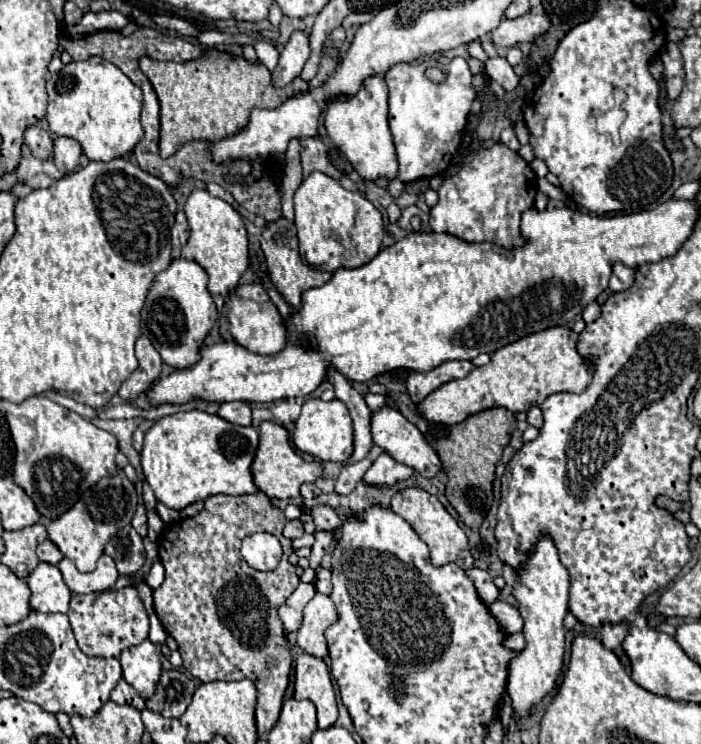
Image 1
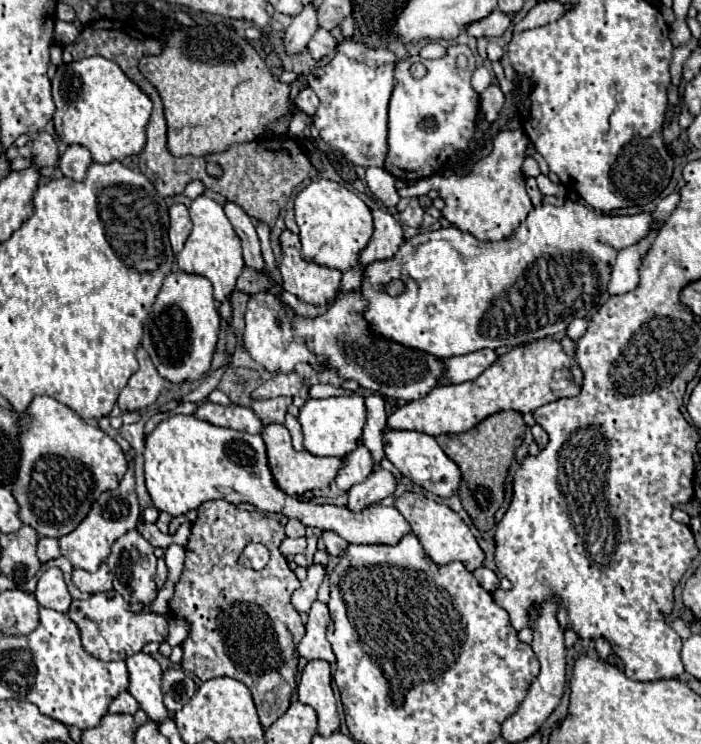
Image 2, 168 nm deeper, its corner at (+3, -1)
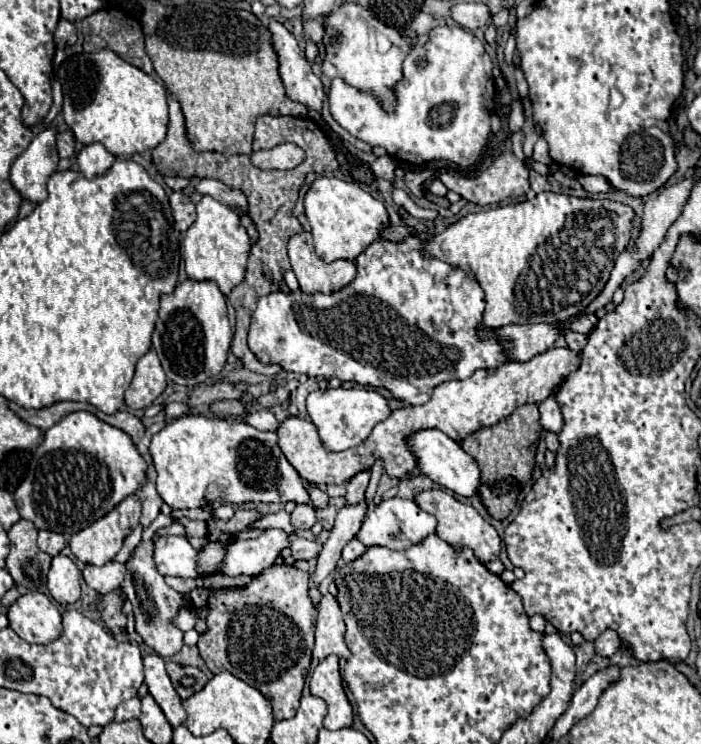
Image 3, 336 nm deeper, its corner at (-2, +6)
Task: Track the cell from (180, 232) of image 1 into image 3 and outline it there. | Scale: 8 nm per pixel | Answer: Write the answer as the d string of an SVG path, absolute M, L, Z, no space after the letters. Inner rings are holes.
M175 191L171 197L169 197L169 203L171 203L171 211L173 211L173 219L175 219L175 225L181 233L185 233L193 221L195 221L195 205L191 203L191 199L181 193L181 191Z

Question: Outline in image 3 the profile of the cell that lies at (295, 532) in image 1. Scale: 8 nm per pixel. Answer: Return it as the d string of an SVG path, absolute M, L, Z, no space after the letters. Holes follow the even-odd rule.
M297 505L295 511L291 513L291 525L297 529L297 531L303 531L303 529L311 529L315 525L315 509L311 505Z

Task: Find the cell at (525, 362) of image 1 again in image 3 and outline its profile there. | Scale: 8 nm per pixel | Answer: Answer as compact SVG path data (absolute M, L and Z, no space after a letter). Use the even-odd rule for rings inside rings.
M553 347L525 363L511 361L497 369L479 369L469 379L447 381L437 385L431 395L431 401L425 405L417 405L417 407L409 405L393 411L385 421L375 425L373 433L363 445L341 453L333 453L323 447L317 427L313 425L311 419L287 417L277 429L279 447L287 457L287 461L297 469L297 473L315 485L347 483L359 471L371 469L377 459L383 461L383 471L389 477L395 477L395 479L413 477L417 461L415 461L415 455L409 453L409 447L405 441L411 433L417 433L421 429L441 429L459 443L467 435L483 427L491 427L501 419L509 417L519 405L545 401L549 395L555 393L557 385L577 367L579 367L579 353L567 347Z

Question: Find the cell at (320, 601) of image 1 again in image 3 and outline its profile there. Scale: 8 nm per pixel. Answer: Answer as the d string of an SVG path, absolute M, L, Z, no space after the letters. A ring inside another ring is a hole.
M325 593L319 603L319 617L315 627L315 649L313 657L325 659L327 655L349 657L351 651L345 645L345 623L337 599L331 593Z

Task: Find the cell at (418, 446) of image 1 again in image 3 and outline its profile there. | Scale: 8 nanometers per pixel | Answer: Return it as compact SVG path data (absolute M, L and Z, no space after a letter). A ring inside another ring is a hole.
M425 429L425 431L417 431L411 437L407 437L407 445L413 451L413 455L417 457L419 471L425 473L429 479L433 479L441 487L445 487L445 489L449 489L461 497L477 495L477 489L481 485L479 465L471 455L467 455L461 449L461 445L457 441L453 441L451 437L447 437L439 429Z

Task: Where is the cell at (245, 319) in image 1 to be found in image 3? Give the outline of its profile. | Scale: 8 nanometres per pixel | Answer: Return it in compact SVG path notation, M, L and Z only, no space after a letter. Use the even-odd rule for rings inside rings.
M409 235L403 241L395 243L389 239L379 239L375 243L371 243L357 259L357 277L343 287L341 291L323 295L323 293L315 293L315 295L305 295L305 293L269 293L265 297L259 299L257 309L253 311L251 317L251 327L249 327L249 339L247 345L249 349L257 355L257 359L265 365L277 363L281 365L285 371L293 371L293 373L305 373L311 377L323 377L323 379L341 379L341 381L355 381L359 385L367 385L367 387L385 387L393 393L395 399L405 401L409 405L423 405L431 399L433 389L439 383L451 381L451 379L467 379L469 375L473 375L477 369L497 369L503 363L511 361L509 351L505 349L505 345L499 341L497 337L497 329L485 327L481 323L483 319L483 311L485 311L485 295L479 287L479 283L475 279L471 279L469 275L465 275L465 271L461 271L461 267L453 267L441 259L433 259L431 255L425 255L425 239L419 235Z

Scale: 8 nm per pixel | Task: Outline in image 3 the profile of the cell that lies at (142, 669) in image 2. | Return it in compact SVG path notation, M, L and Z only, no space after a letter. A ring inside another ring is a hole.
M153 653L153 655L145 655L143 663L145 663L145 683L149 685L149 693L165 713L171 727L179 727L185 721L187 713L183 709L181 697L173 689L171 679L165 671L165 661Z

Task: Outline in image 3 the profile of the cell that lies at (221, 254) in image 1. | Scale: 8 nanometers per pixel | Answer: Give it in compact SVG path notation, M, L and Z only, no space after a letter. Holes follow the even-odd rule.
M205 195L197 203L197 219L187 229L185 239L185 271L193 281L215 281L223 295L229 295L245 277L247 257L251 251L251 239L243 229L239 217L217 199Z

